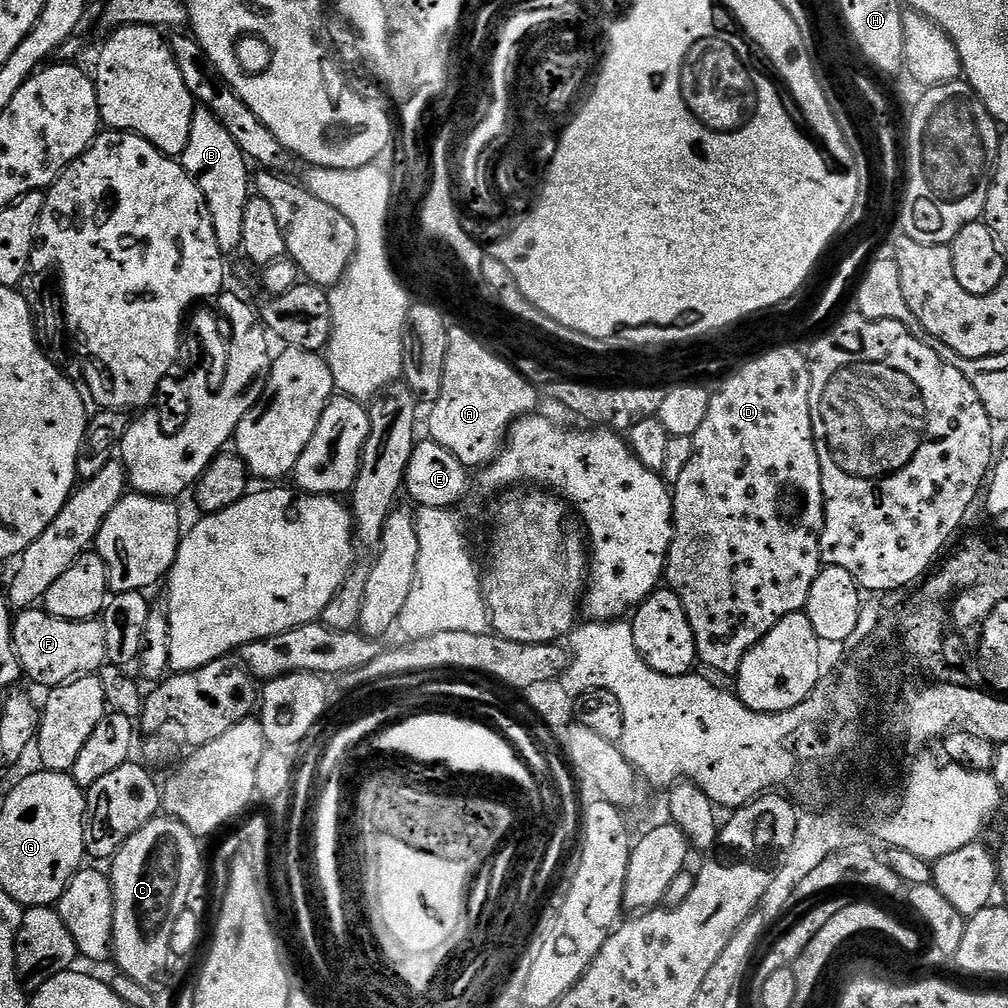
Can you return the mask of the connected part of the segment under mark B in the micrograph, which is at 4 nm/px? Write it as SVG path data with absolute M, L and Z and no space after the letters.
M197 107L193 111L190 142L186 142L182 163L195 180L198 190L202 190L202 198L206 198L221 252L235 253L242 242L242 221L250 199L250 164L245 160L242 150L238 150L238 142L230 138L226 126L222 126L222 122L218 122L210 110Z

